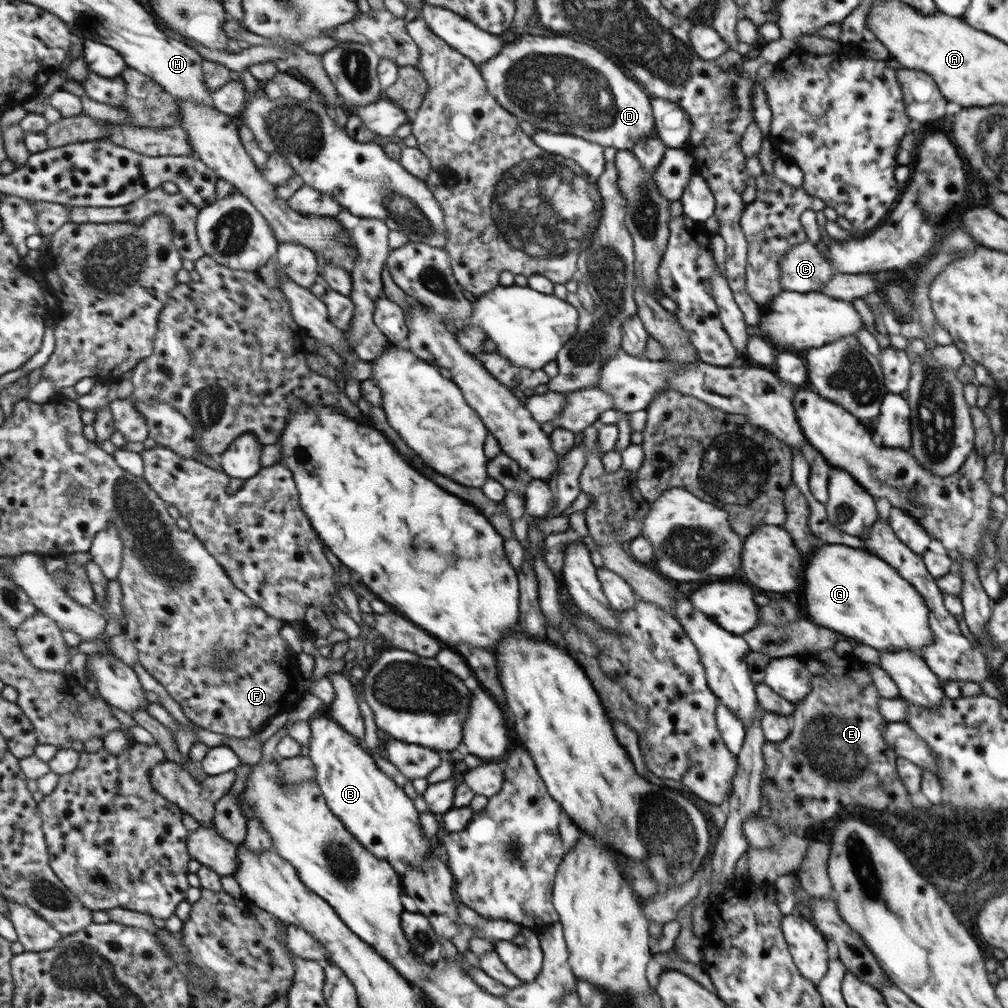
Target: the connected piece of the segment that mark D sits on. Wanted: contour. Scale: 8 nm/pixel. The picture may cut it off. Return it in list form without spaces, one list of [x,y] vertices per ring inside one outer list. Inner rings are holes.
[[[526,33],[514,36],[514,42],[508,43],[502,52],[483,63],[481,68],[486,88],[498,103],[522,122],[534,124],[538,130],[554,128],[554,132],[566,132],[566,128],[570,128],[571,135],[598,143],[604,148],[614,147],[616,150],[632,150],[634,143],[638,143],[640,138],[650,135],[656,137],[656,122],[652,118],[650,98],[640,88],[640,82],[630,80],[618,66],[614,66],[614,62],[604,51],[600,52],[588,44],[563,36],[546,38]]]

